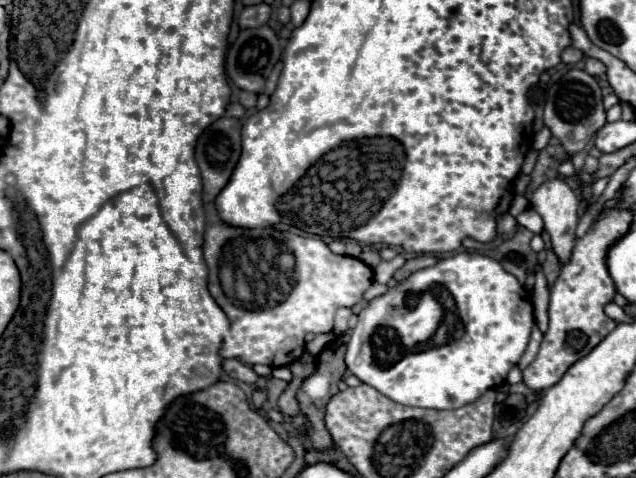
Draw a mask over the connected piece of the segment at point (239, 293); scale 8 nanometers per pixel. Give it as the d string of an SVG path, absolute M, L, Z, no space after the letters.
M216 222L204 234L204 260L210 272L208 290L216 304L226 312L230 330L224 336L222 358L238 358L250 366L266 364L270 368L290 366L304 352L304 336L308 332L332 332L334 312L340 306L352 308L362 300L364 290L372 284L372 268L352 256L334 254L318 238L302 238L276 228L240 228L226 222Z

